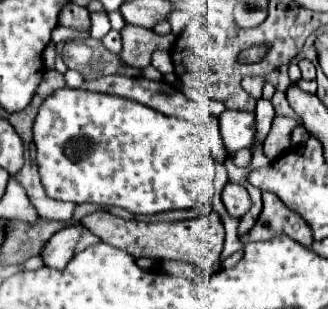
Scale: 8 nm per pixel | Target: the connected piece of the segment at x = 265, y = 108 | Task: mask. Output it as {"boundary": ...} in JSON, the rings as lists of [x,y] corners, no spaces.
{"boundary":[[[260,97],[256,101],[256,111],[254,111],[254,129],[256,129],[256,143],[250,147],[262,147],[268,131],[270,131],[270,125],[272,125],[272,119],[274,119],[274,105],[270,99],[264,99]]]}

